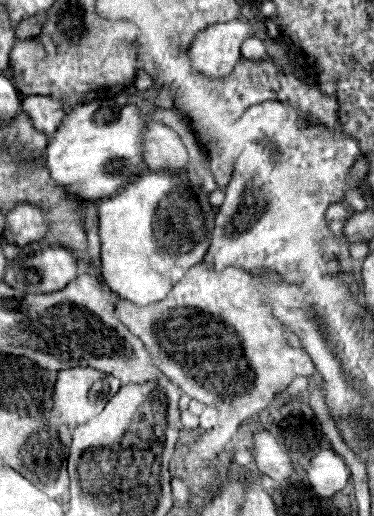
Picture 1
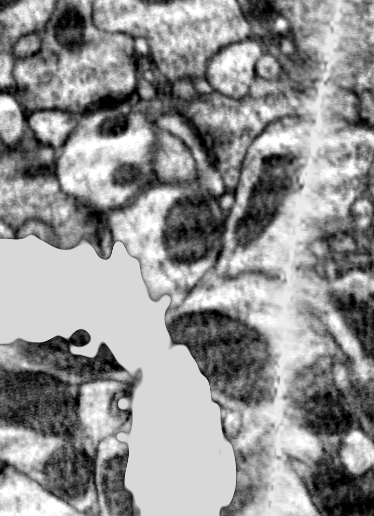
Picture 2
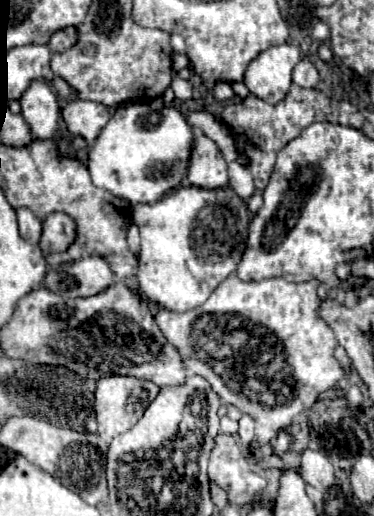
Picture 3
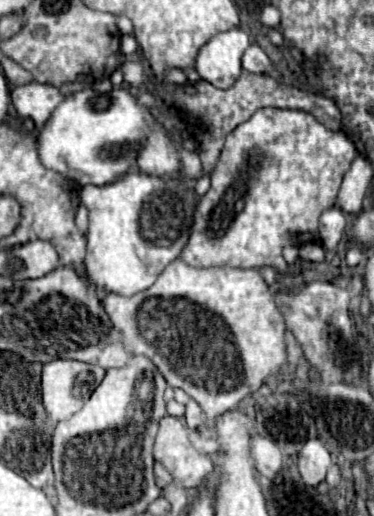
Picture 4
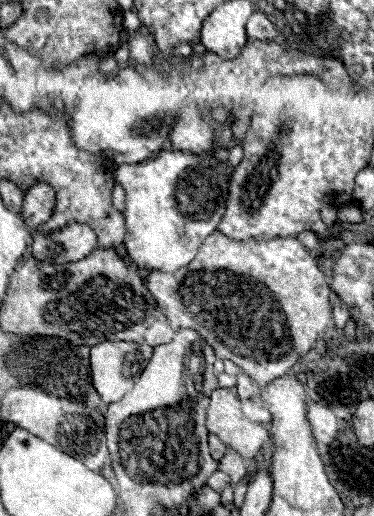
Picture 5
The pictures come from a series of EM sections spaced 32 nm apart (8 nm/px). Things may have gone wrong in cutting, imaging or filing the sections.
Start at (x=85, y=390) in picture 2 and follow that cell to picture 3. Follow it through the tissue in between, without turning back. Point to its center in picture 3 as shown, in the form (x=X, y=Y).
(x=121, y=402)

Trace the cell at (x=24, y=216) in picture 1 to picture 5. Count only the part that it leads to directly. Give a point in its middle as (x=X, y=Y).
(x=38, y=206)

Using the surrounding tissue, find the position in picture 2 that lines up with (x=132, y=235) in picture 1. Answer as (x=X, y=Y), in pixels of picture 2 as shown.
(x=144, y=243)

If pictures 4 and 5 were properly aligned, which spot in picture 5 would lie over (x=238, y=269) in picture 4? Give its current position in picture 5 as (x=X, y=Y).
(x=278, y=236)

